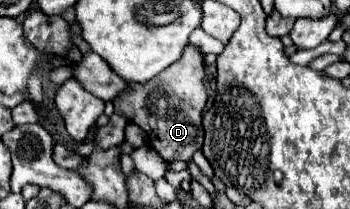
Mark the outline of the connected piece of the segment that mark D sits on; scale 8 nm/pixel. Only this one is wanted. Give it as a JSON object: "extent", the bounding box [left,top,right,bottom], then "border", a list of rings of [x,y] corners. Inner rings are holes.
{"extent":[114,44,206,160],"border":[[[188,44],[184,56],[156,76],[150,84],[130,84],[124,96],[114,100],[116,114],[130,116],[126,120],[138,124],[148,134],[148,144],[166,160],[192,160],[192,154],[202,148],[204,130],[202,130],[202,110],[206,106],[206,88],[204,88],[204,62],[196,46]],[[160,84],[160,92],[158,92]]]}

